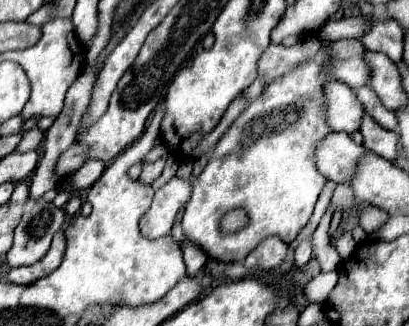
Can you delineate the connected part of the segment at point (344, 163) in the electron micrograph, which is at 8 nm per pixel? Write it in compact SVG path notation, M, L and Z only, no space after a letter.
M330 133L324 141L316 143L316 167L326 179L344 183L344 179L348 181L348 177L352 177L352 167L364 151L366 149L356 145L348 133Z

